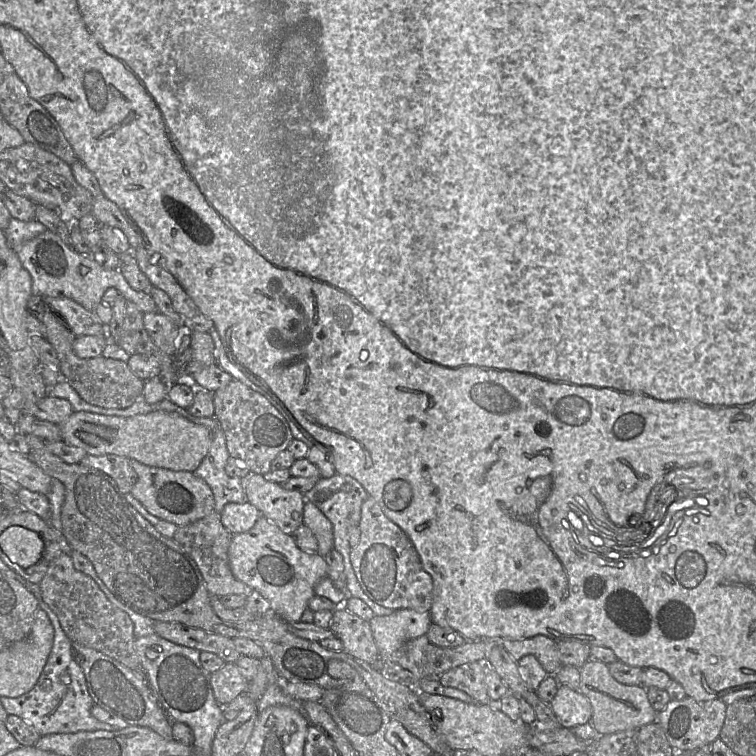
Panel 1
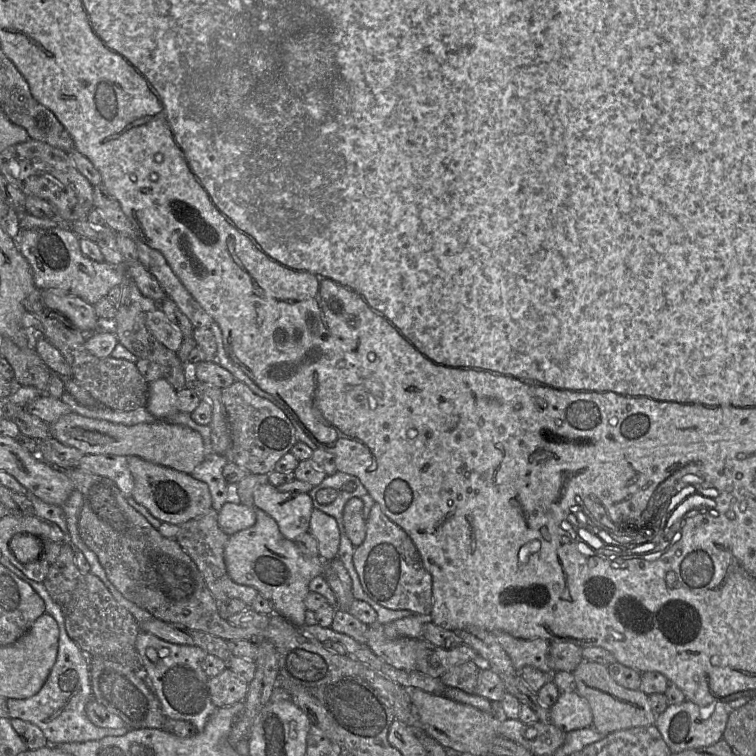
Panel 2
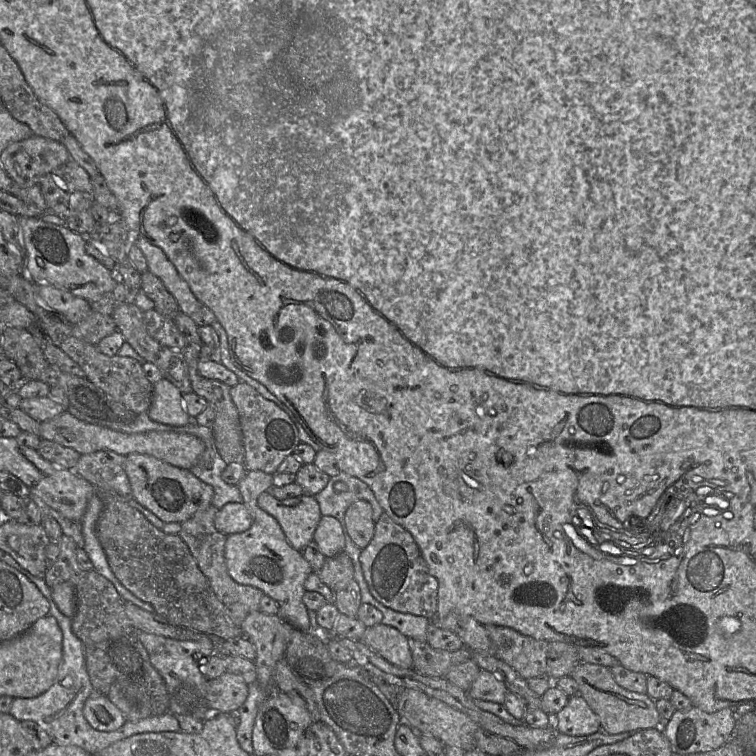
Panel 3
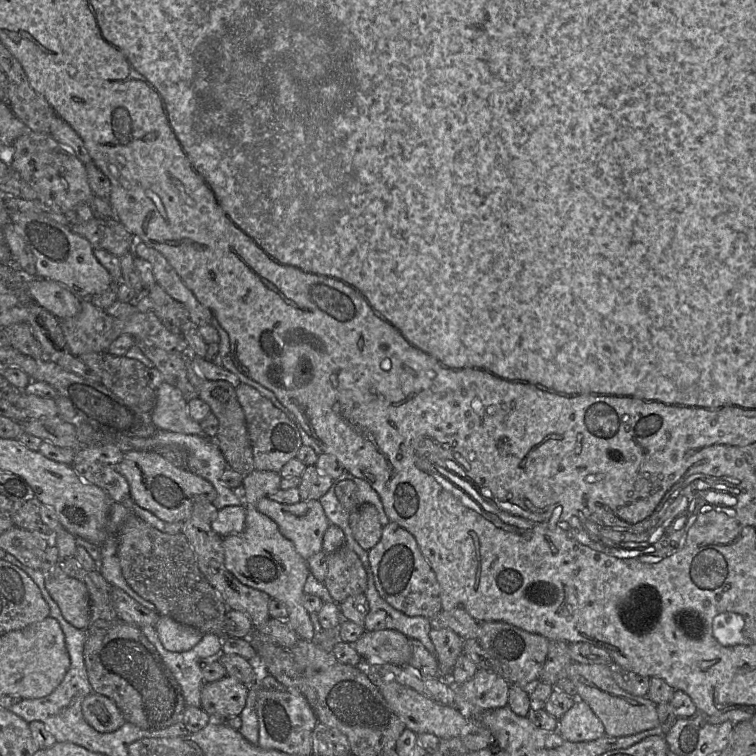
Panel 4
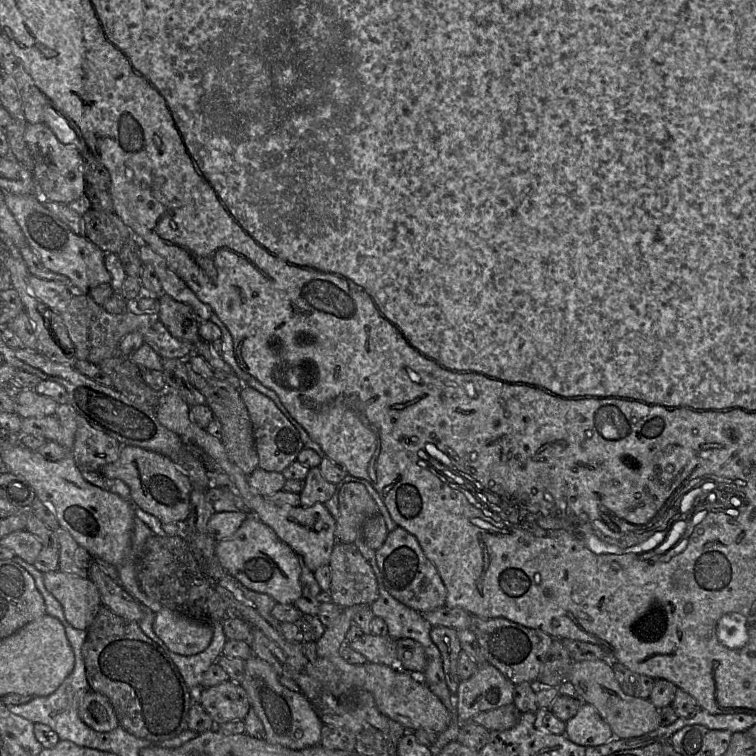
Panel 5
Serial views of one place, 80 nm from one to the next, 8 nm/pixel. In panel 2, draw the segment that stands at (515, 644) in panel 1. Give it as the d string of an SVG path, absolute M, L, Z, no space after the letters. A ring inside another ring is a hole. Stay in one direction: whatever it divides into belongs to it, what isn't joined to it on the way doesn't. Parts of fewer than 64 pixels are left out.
M496 632L494 635L518 673L525 666L534 667L547 675L553 673L549 665L550 642L547 640L524 640L502 632Z

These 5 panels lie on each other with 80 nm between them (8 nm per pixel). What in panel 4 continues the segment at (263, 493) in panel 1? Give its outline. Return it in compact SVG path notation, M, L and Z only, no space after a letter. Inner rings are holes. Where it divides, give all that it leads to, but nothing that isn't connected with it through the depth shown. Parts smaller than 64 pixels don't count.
M263 497L256 507L277 524L280 533L306 561L322 551L323 536L331 524L318 500L281 504Z

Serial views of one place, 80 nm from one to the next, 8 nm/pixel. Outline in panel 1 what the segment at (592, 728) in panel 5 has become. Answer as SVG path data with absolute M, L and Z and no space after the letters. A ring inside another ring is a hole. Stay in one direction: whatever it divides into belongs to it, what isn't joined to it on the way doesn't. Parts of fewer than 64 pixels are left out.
M559 685L549 705L559 725L563 728L571 729L590 723L592 708L588 699L579 690Z

